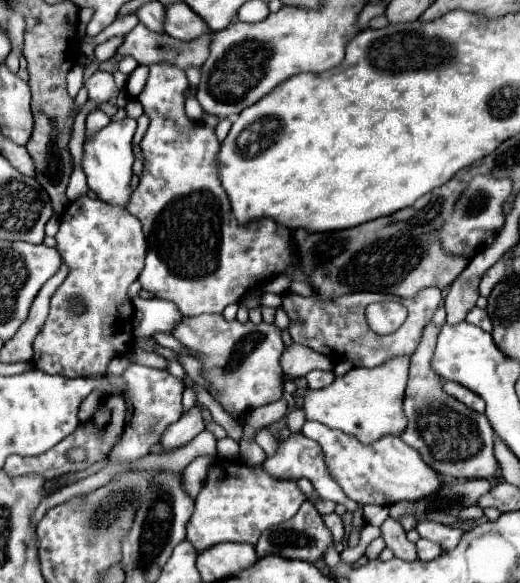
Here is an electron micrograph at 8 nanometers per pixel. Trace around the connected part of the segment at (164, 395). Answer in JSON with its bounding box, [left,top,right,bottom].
[110,363,184,463]

